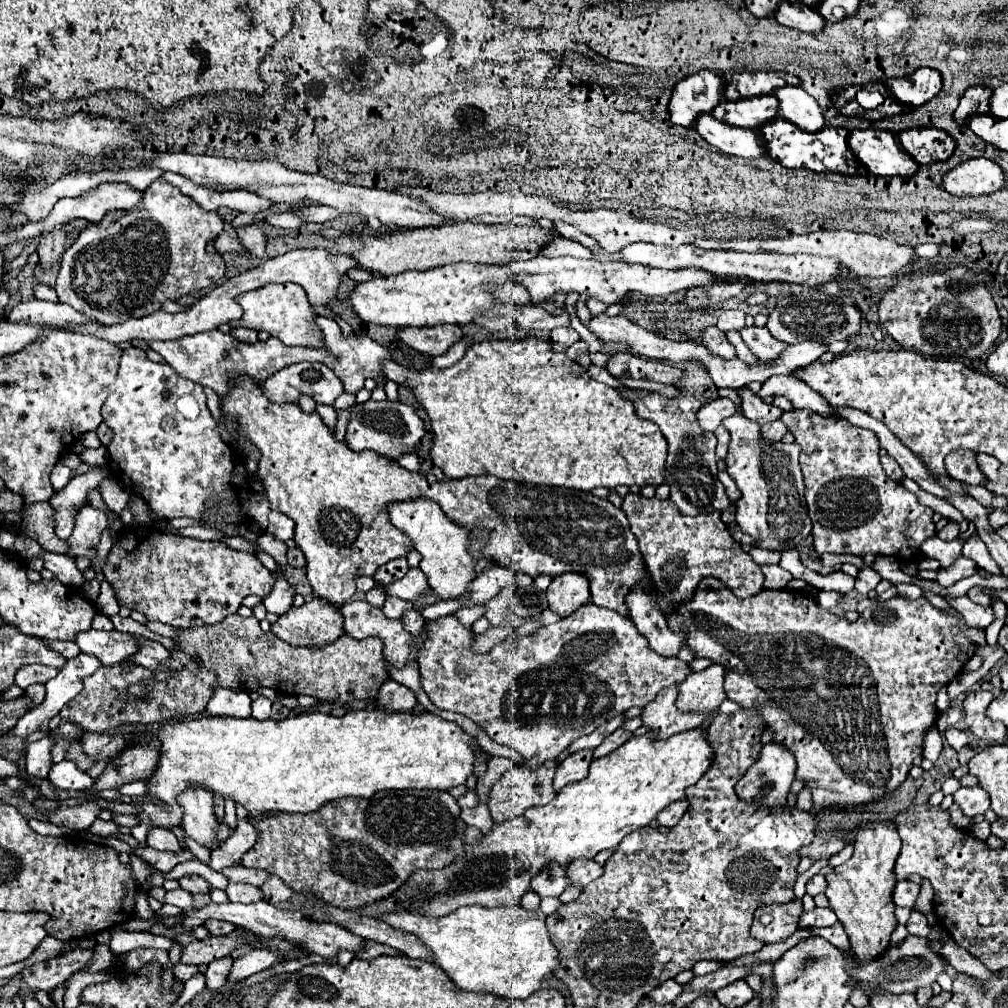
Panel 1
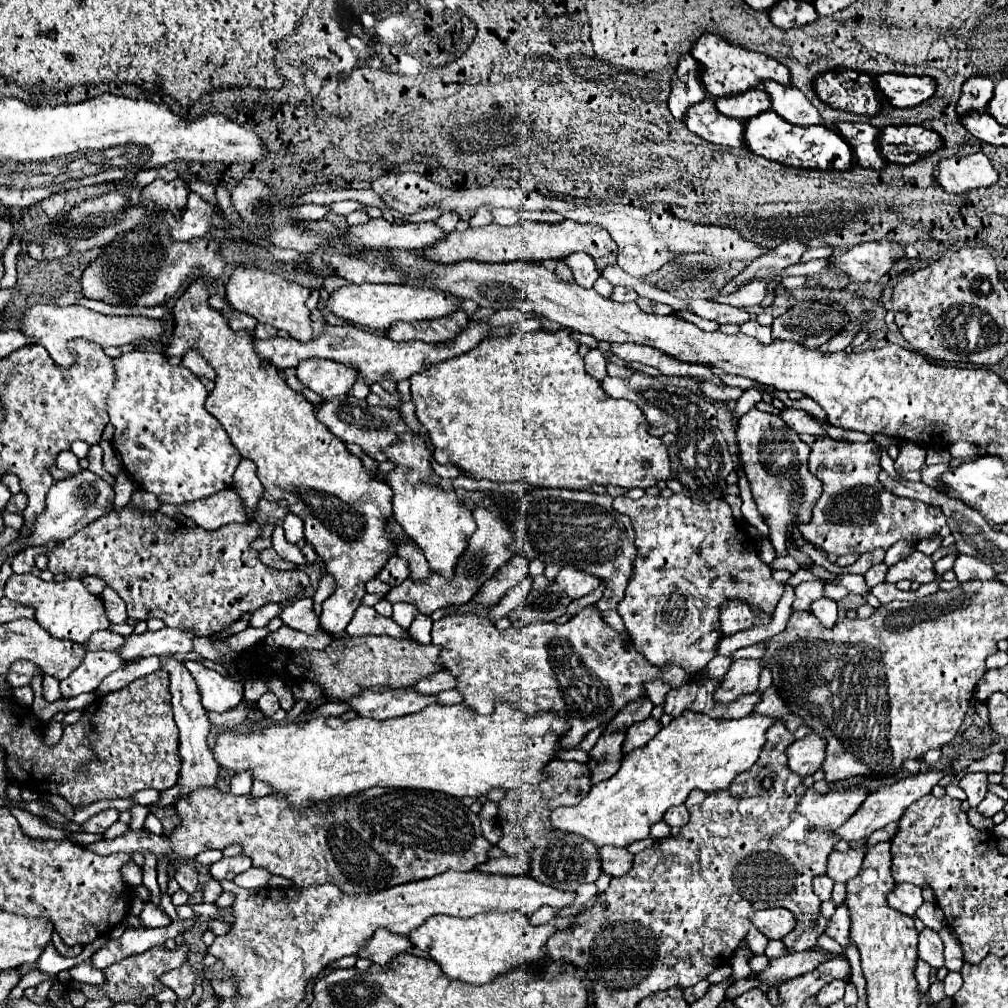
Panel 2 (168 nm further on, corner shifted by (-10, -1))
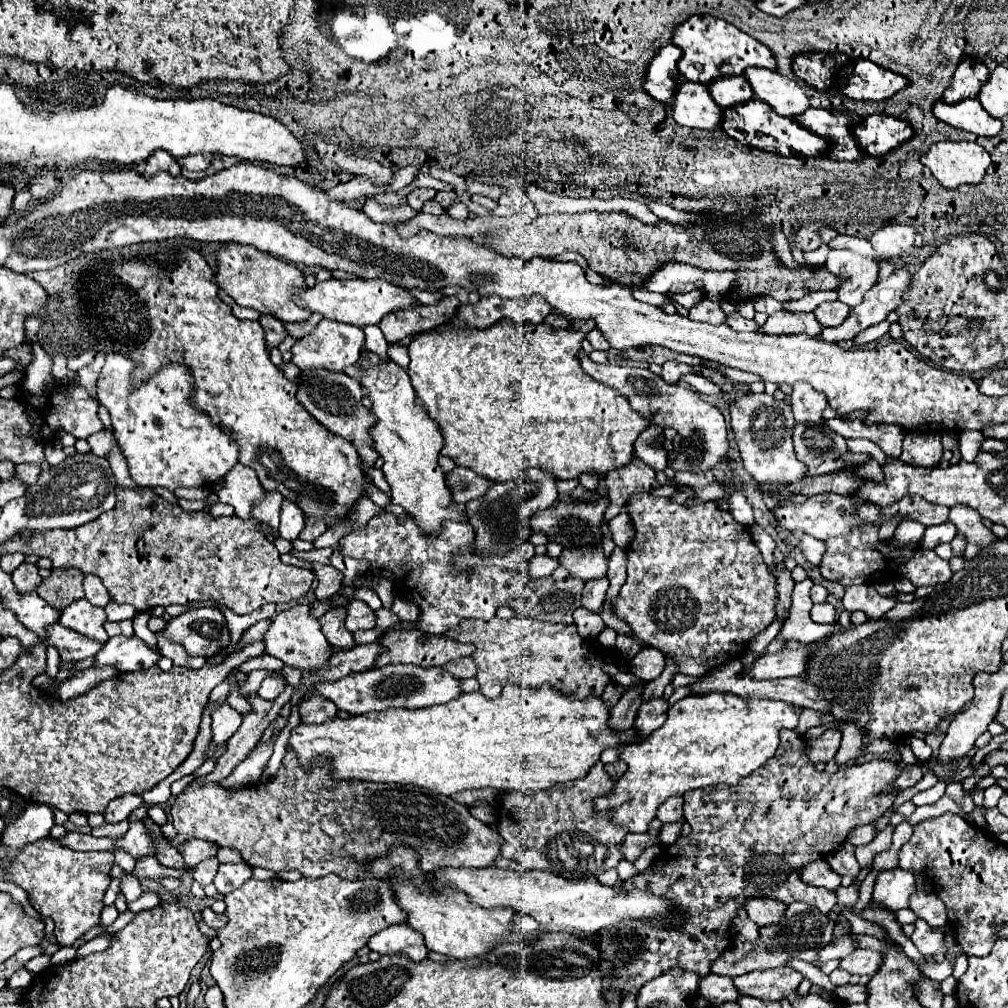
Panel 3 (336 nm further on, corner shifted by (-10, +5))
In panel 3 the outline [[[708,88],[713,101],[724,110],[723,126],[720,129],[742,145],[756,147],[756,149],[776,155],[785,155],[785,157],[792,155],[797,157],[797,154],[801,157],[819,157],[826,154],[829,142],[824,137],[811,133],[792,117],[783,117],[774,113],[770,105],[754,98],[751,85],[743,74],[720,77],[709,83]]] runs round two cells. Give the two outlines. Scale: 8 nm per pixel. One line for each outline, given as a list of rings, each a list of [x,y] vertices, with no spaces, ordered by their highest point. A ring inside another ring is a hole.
[[[743,74],[720,77],[720,79],[709,83],[708,88],[713,101],[723,110],[727,110],[733,105],[747,103],[749,99],[754,98],[751,85]]]
[[[751,98],[747,103],[733,105],[733,107],[724,110],[723,126],[720,129],[723,129],[729,137],[736,139],[742,145],[756,147],[756,149],[776,155],[785,155],[785,157],[792,155],[797,157],[797,154],[800,154],[801,157],[819,157],[826,154],[826,149],[829,146],[829,142],[824,137],[818,137],[811,133],[792,117],[783,117],[774,113],[770,105],[766,105],[756,98]]]

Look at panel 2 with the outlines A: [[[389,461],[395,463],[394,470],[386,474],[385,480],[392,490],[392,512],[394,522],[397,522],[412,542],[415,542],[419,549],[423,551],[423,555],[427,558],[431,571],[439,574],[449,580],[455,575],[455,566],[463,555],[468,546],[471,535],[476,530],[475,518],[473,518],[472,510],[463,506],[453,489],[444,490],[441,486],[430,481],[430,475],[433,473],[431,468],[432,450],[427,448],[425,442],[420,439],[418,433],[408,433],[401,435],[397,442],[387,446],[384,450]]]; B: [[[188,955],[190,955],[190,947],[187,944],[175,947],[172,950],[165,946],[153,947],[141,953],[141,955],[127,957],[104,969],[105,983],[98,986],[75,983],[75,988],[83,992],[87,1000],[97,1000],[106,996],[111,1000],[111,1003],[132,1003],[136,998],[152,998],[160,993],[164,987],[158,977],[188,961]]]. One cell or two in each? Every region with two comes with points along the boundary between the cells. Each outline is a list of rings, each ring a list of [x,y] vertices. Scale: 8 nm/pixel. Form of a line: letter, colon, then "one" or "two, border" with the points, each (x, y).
A: one
B: one

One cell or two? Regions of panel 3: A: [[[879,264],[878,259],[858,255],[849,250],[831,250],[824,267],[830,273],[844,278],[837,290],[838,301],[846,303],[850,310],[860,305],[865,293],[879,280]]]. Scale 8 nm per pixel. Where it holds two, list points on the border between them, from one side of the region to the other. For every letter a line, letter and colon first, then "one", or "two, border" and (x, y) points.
A: one

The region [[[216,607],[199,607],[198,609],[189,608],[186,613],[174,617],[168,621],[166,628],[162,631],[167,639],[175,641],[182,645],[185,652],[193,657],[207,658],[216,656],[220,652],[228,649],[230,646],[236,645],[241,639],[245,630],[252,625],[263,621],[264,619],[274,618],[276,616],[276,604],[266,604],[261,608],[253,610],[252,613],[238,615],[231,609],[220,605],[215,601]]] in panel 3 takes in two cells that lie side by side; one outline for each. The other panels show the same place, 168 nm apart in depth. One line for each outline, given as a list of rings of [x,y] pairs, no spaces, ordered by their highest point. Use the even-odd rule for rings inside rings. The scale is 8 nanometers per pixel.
[[[216,601],[215,605],[221,610],[221,613],[223,613],[223,616],[227,621],[231,636],[230,646],[236,645],[236,643],[238,643],[241,639],[244,631],[249,629],[252,625],[255,625],[264,619],[272,620],[272,618],[276,616],[276,604],[263,605],[261,608],[255,609],[252,613],[245,615],[238,615],[238,613],[235,613],[234,611],[231,611],[231,609],[220,605],[220,603]]]
[[[218,607],[189,608],[168,621],[162,633],[182,645],[188,655],[206,660],[224,652],[231,644],[227,621]]]

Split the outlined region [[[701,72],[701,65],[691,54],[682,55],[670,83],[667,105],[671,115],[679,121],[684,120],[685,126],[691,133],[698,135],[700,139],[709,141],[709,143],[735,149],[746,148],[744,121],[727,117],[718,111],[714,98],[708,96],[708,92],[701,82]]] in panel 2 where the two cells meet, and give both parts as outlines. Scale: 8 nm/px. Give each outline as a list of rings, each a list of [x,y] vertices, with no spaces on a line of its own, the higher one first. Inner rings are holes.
[[[691,54],[682,55],[676,72],[672,76],[667,101],[669,111],[675,119],[685,120],[689,107],[709,98],[708,92],[701,82],[701,72],[701,65]]]
[[[712,97],[689,107],[684,122],[691,133],[716,146],[746,148],[744,121],[721,114]]]

